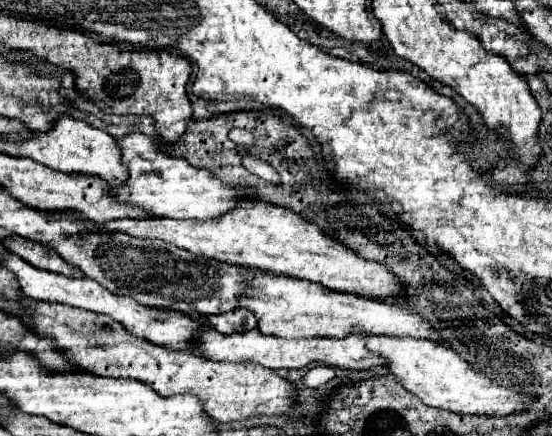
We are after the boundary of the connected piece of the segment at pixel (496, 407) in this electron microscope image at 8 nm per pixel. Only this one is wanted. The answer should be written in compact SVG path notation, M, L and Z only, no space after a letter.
M360 333L368 349L386 361L388 373L394 375L404 389L414 393L424 401L424 405L448 409L454 413L486 413L486 415L508 415L522 409L530 395L504 389L498 383L490 381L482 373L474 371L464 359L460 359L450 347L434 341L414 339L414 337L368 337Z

